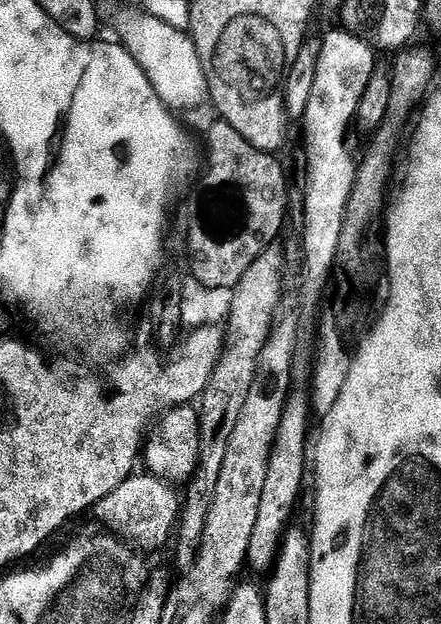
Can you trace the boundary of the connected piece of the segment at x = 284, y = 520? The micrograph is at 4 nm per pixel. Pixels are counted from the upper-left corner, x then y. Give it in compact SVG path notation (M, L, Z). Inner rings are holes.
M286 423L282 439L276 439L268 463L266 486L262 489L262 502L258 509L258 522L250 539L248 550L249 568L256 571L271 570L275 564L283 534L287 530L294 507L302 491L306 469L308 443L302 440L302 423Z

